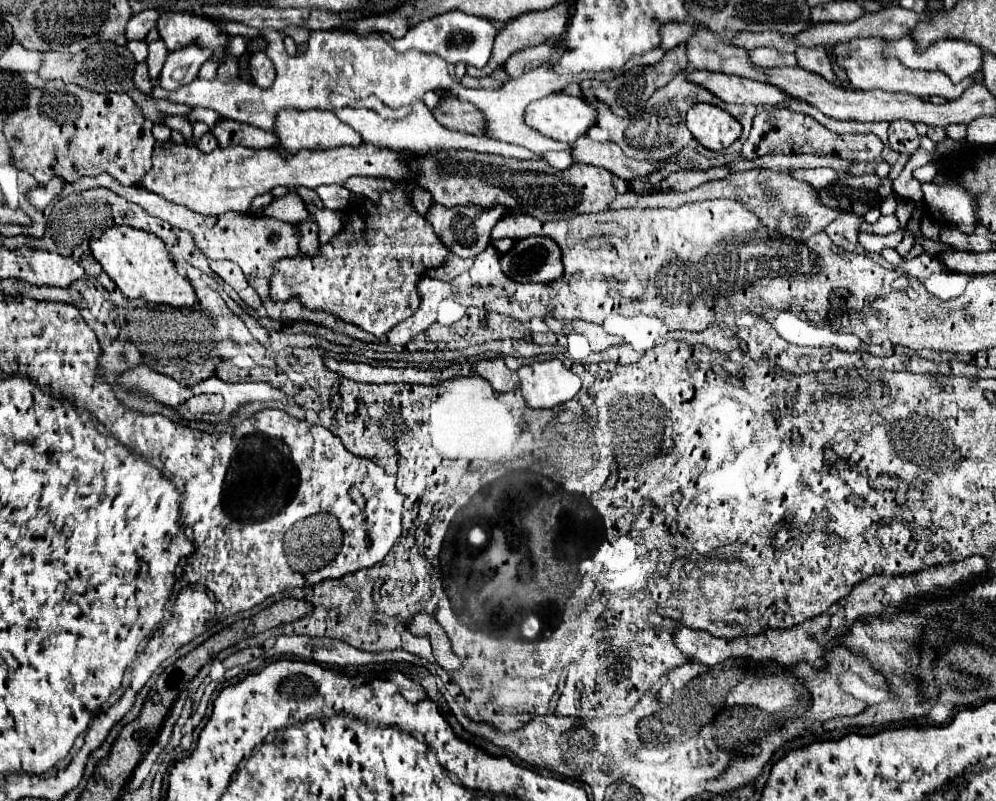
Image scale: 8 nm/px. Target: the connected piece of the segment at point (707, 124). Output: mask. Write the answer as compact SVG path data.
M697 104L687 112L687 128L693 138L715 152L721 152L741 136L741 124L725 110L711 104Z

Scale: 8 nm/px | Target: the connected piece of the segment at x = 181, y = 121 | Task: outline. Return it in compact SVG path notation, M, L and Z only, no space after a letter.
M167 116L167 118L163 118L163 124L169 126L171 130L181 132L187 140L191 138L191 124L183 116Z

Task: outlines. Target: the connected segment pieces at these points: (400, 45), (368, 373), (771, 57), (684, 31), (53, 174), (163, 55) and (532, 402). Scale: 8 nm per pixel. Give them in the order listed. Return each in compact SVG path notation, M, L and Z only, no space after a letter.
M451 10L445 12L437 18L425 20L417 26L413 26L403 38L395 40L389 34L385 34L385 40L397 50L397 52L405 52L405 50L421 50L421 52L429 52L429 54L439 54L441 58L445 58L451 64L457 62L465 62L477 68L483 68L491 56L493 50L493 40L495 40L495 26L485 20L485 18L473 18L469 14L461 14L459 10Z
M333 358L325 360L325 366L349 380L367 382L367 384L385 384L403 382L403 368L387 368L387 366L369 366L369 364L355 364L355 362L337 362Z
M755 48L747 52L751 66L757 68L775 68L775 66L795 66L795 54L771 50L771 48Z
M691 22L661 26L661 36L663 36L661 50L669 50L669 48L675 48L677 44L681 44L681 42L687 42L695 34L695 28L697 26L691 24Z
M49 80L43 88L33 88L29 106L13 112L5 122L15 166L29 172L39 184L61 178L69 184L81 176L111 174L119 184L137 184L151 166L153 122L143 116L127 94L97 94L77 84Z
M161 38L149 44L147 66L149 66L149 76L151 76L153 84L157 84L157 78L159 78L159 74L161 74L161 68L163 68L163 64L165 64L165 60L167 60L167 54L169 54L169 50L167 50L165 42L161 42Z
M561 360L533 362L519 368L521 396L529 408L553 408L571 400L579 388L581 380Z

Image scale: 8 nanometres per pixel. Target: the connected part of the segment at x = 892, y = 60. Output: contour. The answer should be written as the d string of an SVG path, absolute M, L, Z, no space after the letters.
M861 38L861 40L853 40L853 42L833 48L835 62L847 72L847 80L855 90L879 88L885 92L907 92L917 98L943 96L945 100L955 100L969 88L969 84L973 86L973 76L965 78L959 84L953 84L939 70L909 70L895 56L885 56L885 42L887 40L883 40L883 38Z

